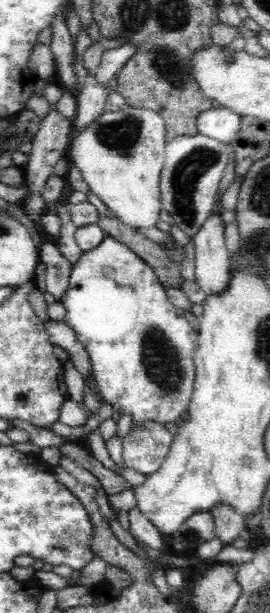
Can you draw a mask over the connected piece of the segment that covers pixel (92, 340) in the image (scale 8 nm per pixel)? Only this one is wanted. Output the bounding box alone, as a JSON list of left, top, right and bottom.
[59,235,197,428]

